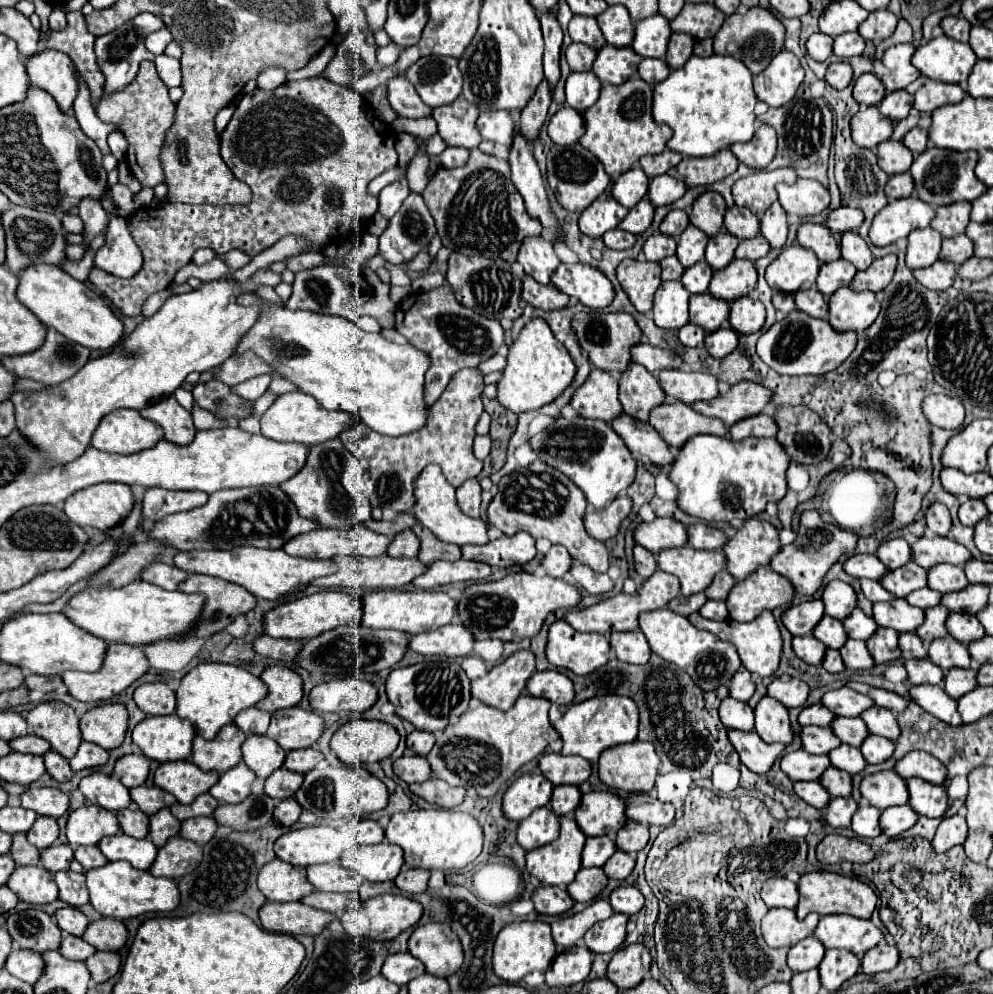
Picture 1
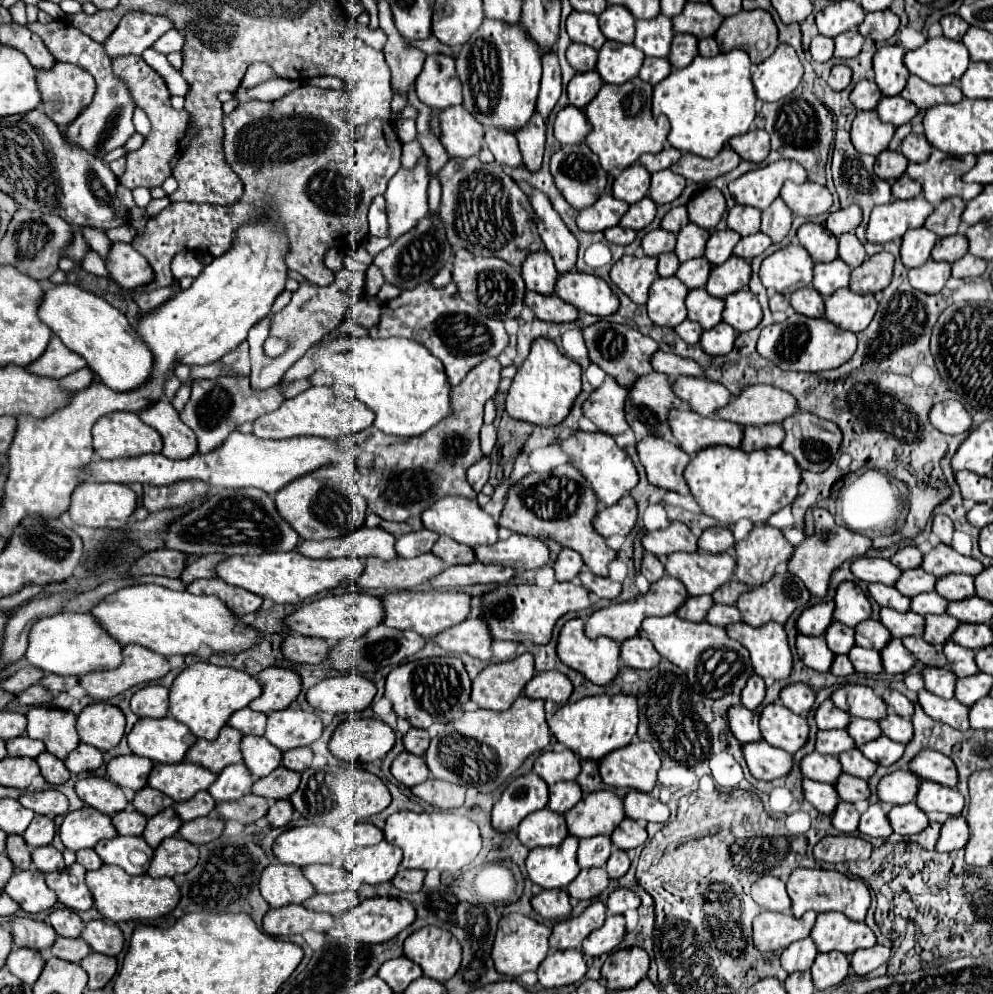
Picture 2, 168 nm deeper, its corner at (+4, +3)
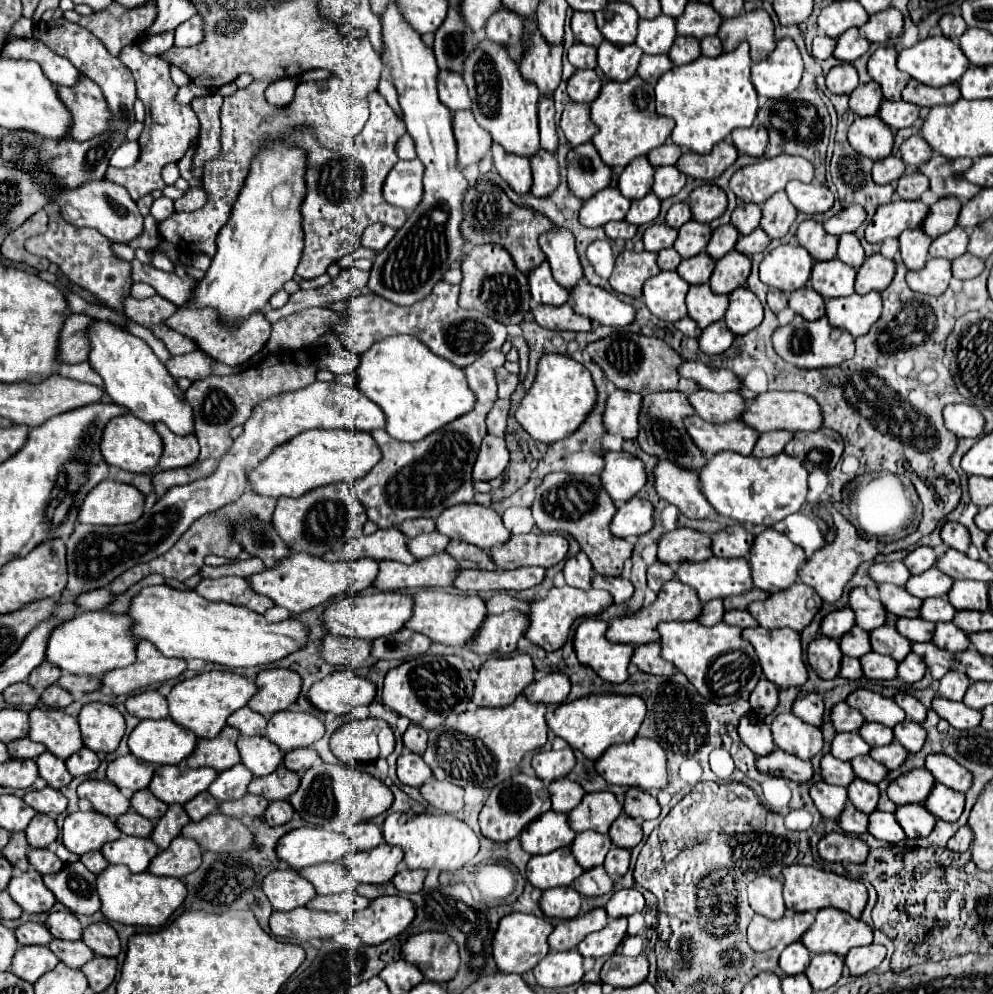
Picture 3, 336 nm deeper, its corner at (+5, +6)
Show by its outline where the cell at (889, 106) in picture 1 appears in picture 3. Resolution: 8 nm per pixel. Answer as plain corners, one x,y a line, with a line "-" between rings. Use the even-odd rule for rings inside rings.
884,101
880,105
880,119
892,127
892,131
898,131
902,127
910,127
916,123
918,119
918,111
920,107
914,103
906,103
906,101

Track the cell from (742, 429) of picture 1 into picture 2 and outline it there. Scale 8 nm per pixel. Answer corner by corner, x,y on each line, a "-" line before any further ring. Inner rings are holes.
767,424
767,426
747,426
745,438
741,448
745,452
763,450
763,448
777,448
785,438
785,430
781,424

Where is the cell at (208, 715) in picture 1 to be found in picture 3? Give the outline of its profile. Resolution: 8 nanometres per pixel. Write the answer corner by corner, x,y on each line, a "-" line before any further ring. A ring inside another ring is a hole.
206,671
184,679
172,687
168,693
170,719
178,725
194,731
198,737
214,739
218,731
226,725
226,719
240,707
248,705
248,701
258,693
258,687
246,677
232,671

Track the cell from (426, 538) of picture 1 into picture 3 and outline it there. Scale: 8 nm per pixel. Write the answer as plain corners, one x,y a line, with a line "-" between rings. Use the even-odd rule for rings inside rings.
452,539
446,547
446,553
452,555
462,569
494,569
494,563
488,559
488,553
470,543

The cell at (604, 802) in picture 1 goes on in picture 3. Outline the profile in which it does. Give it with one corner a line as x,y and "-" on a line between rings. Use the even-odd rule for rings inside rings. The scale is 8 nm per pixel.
610,791
588,793
580,801
580,805
568,813
568,825
576,833
582,833
588,829
598,833
608,833
610,825
620,815
620,811
622,811
622,805
618,803
614,793

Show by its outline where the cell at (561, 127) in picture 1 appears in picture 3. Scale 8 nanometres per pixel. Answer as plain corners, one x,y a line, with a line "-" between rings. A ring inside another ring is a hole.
572,101
564,107
560,127
570,145
586,143
598,131
590,119
590,105
580,105
580,103
572,103

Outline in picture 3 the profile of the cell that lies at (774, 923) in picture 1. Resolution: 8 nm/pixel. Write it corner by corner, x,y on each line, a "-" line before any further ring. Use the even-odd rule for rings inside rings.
786,913
776,921
764,915
754,915
748,925
748,945
754,951
768,951
790,945
798,941
812,923
814,913

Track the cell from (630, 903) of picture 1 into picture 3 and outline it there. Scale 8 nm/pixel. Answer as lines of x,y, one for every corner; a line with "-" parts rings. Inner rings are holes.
620,889
610,897
606,911
610,917
628,917
632,913
642,911
642,907
644,907
644,897
638,889

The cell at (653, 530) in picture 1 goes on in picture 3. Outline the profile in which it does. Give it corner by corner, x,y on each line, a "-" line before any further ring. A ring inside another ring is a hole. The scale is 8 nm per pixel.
676,527
668,531
658,541
658,559
668,565
680,561
704,561
712,557
710,535
688,527

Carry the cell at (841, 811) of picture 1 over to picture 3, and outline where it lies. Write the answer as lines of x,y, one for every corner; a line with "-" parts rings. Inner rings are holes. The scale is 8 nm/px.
850,803
844,807
838,825
844,833
852,833
852,835
860,835
864,831
868,831
868,815
864,815
862,811
858,811
856,807
852,807

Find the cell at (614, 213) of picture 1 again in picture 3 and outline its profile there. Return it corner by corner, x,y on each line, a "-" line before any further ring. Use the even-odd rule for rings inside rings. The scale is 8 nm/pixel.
606,187
598,191
592,199
586,199
580,209
580,223
584,227
602,227
608,221
622,221
630,209
630,199
626,199
618,189

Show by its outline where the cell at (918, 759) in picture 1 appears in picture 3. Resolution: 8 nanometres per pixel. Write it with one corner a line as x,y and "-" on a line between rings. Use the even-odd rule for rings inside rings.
944,753
928,755
926,769
936,777
936,781
940,781
946,787
960,791
960,793
966,793
972,783
972,775
960,763
956,763
952,757
948,757

